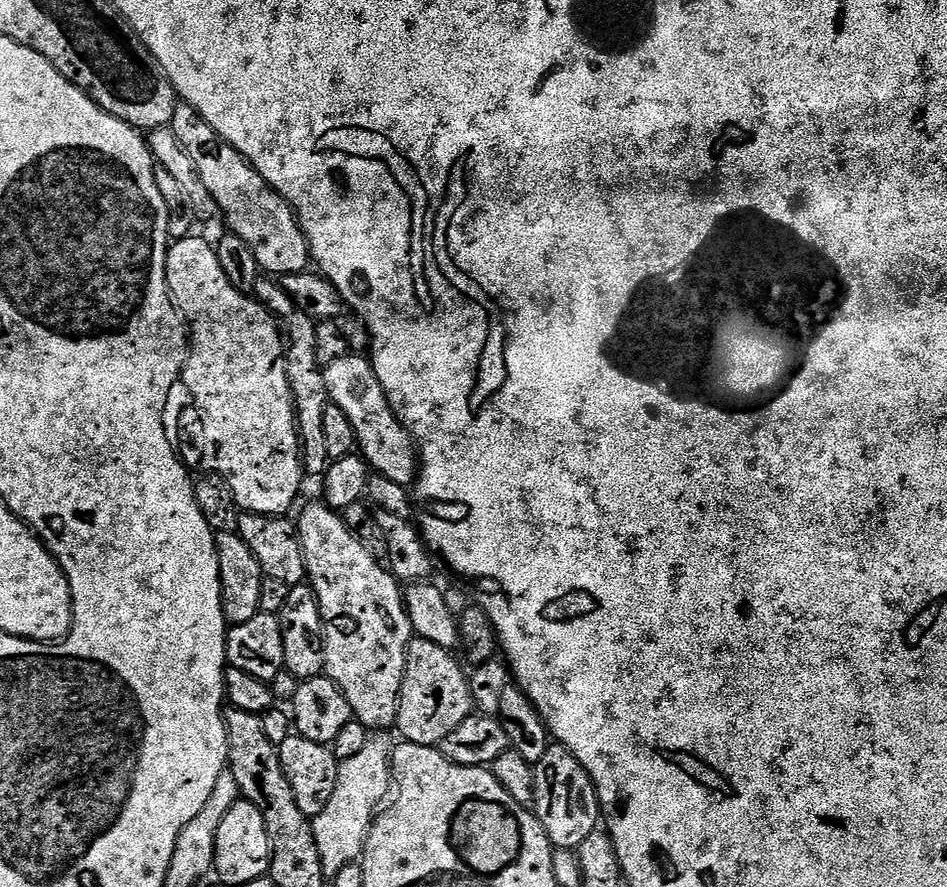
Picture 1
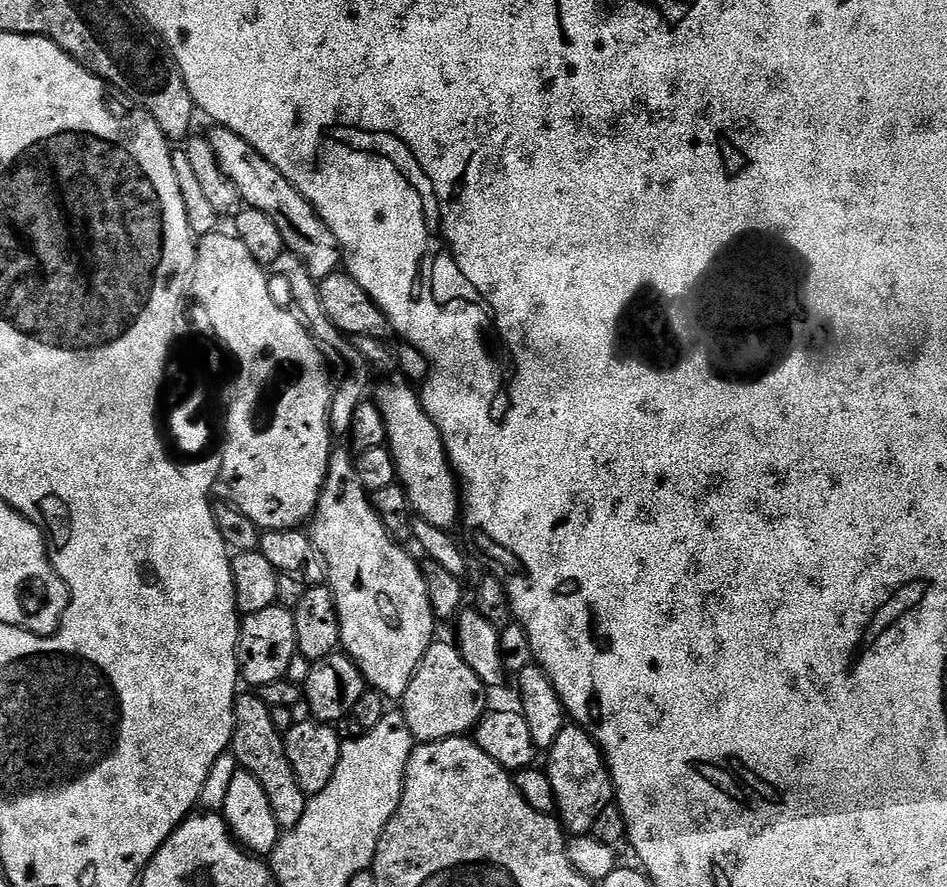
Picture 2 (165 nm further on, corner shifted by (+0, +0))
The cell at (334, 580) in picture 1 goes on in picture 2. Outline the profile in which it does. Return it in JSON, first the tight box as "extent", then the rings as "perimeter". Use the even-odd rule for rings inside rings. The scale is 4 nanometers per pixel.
{"extent":[310,447,438,701],"perimeter":[[[337,447],[328,463],[328,473],[316,511],[310,517],[310,535],[324,560],[326,580],[336,595],[340,615],[340,642],[343,651],[358,666],[369,689],[381,692],[389,701],[399,701],[406,694],[426,650],[434,642],[438,627],[436,616],[426,594],[421,565],[407,552],[403,543],[392,539],[372,509],[370,493],[362,486],[356,473],[354,456],[347,447]]]}

